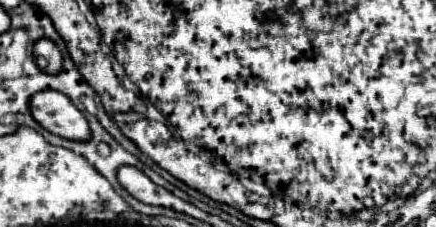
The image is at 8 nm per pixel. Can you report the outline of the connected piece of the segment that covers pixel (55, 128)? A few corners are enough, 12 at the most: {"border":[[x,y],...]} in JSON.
{"border":[[59,91],[31,97],[33,119],[53,135],[85,141],[83,113]]}

